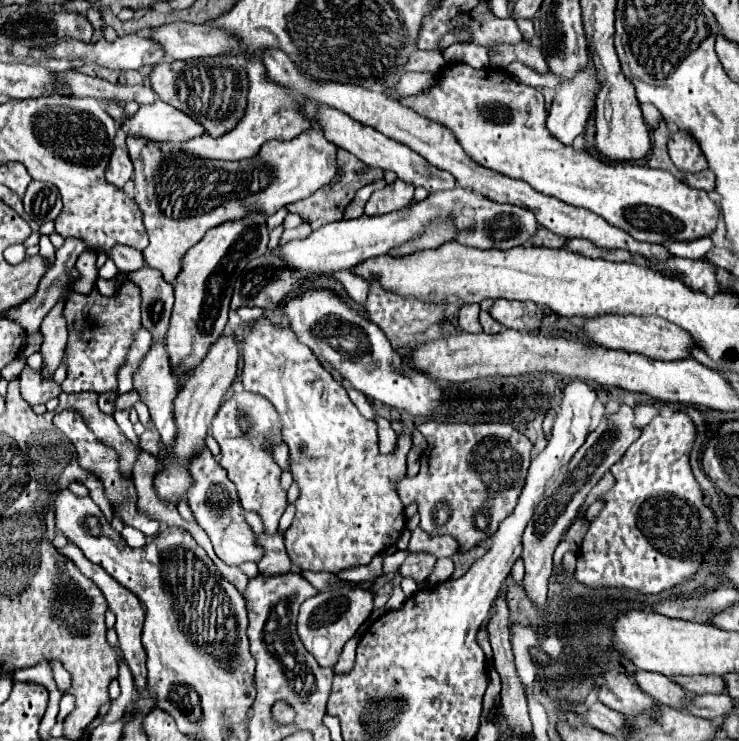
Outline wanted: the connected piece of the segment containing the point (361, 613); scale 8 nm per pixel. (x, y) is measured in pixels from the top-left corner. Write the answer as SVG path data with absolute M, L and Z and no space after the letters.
M340 588L340 590L316 594L300 606L300 616L298 616L300 640L306 646L306 650L316 658L316 662L332 668L342 652L342 646L356 634L356 630L370 616L370 612L372 612L370 590Z

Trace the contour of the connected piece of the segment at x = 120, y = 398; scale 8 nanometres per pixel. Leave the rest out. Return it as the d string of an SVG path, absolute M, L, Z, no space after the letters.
M136 390L124 392L124 394L116 394L116 402L114 402L114 410L126 410L132 408L136 402L142 402L142 396Z

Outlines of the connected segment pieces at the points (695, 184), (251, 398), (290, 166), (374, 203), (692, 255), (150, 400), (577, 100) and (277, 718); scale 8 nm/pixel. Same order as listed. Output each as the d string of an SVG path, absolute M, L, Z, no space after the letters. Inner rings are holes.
M702 170L702 172L696 172L696 174L686 174L686 184L690 188L710 192L710 190L716 188L716 176L710 170Z
M238 390L226 398L212 420L212 436L220 444L220 466L236 484L240 504L244 510L254 510L262 516L268 534L278 530L278 520L286 510L286 490L280 488L280 466L272 458L274 446L282 444L282 422L276 408L256 392Z
M310 128L294 140L268 140L254 158L240 162L196 160L176 152L170 144L136 140L132 136L126 142L134 162L134 200L144 214L144 226L150 236L150 244L142 252L144 262L160 270L166 282L174 282L184 252L206 230L224 220L238 220L250 210L274 214L286 204L308 198L336 174L338 146L326 140L320 128ZM160 204L164 204L164 210Z
M396 180L394 184L374 192L366 204L366 214L374 216L374 214L384 214L384 212L394 212L396 208L404 208L412 202L414 196L414 188L410 184L404 184L400 180Z
M704 237L692 242L671 242L666 246L669 252L676 257L697 260L704 258L713 248L713 241L710 237Z
M154 342L134 374L134 388L144 396L144 404L148 406L164 444L170 444L172 436L176 434L172 420L172 400L176 398L176 388L180 388L182 382L184 380L172 380L164 344Z
M592 62L582 70L572 82L562 82L552 108L548 112L548 130L550 134L570 146L574 138L584 132L584 124L594 110L594 96L598 92L598 80L594 74Z
M278 700L278 702L272 706L272 720L274 720L276 724L292 724L294 718L296 718L296 712L294 712L294 708L292 708L288 702Z

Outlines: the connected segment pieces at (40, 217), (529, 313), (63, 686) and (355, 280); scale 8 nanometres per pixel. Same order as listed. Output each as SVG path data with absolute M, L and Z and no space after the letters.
M32 182L24 194L24 210L36 224L44 224L48 220L56 220L62 210L60 192L54 184L48 182Z
M498 298L498 300L494 300L490 314L500 324L514 328L514 330L520 330L520 332L532 332L542 322L542 308L534 302Z
M59 660L50 663L55 682L60 692L66 692L71 686L70 674L64 669Z
M346 270L346 272L336 272L334 278L342 282L346 294L348 294L356 304L364 304L366 296L368 296L368 284L366 284L364 280L360 280L358 276L354 276L350 270Z

